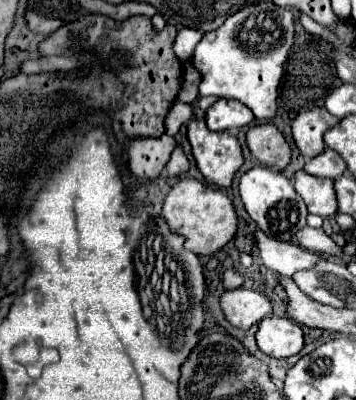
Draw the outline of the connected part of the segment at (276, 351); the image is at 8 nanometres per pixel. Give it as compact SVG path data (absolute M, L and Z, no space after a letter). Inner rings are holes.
M263 318L255 338L259 350L273 358L289 358L303 348L303 330L291 318Z

